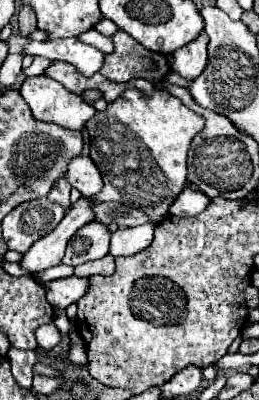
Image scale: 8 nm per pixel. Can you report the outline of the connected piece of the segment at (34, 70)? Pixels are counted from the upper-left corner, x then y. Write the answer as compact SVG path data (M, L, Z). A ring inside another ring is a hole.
M35 56L33 58L33 64L24 70L25 76L43 76L45 74L45 70L51 66L53 62L51 60L47 60L47 58L41 58L41 56Z

